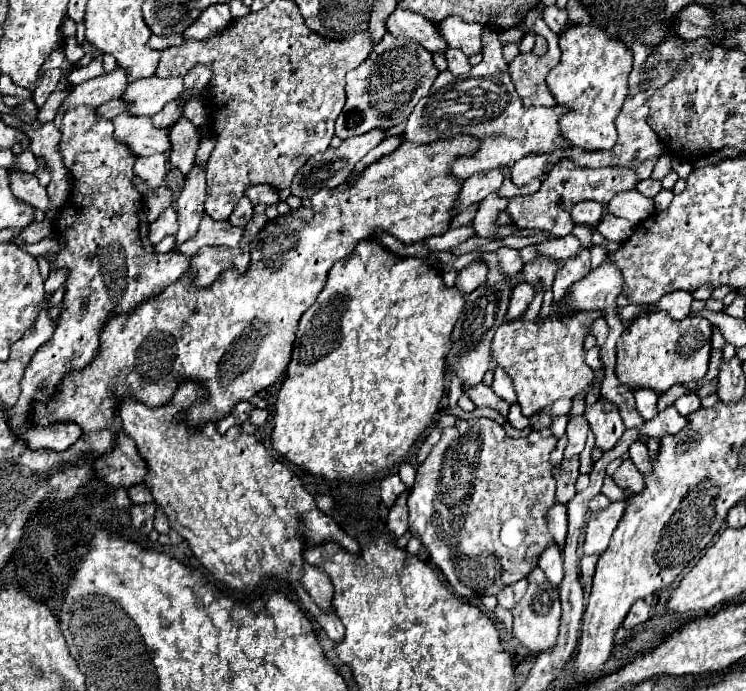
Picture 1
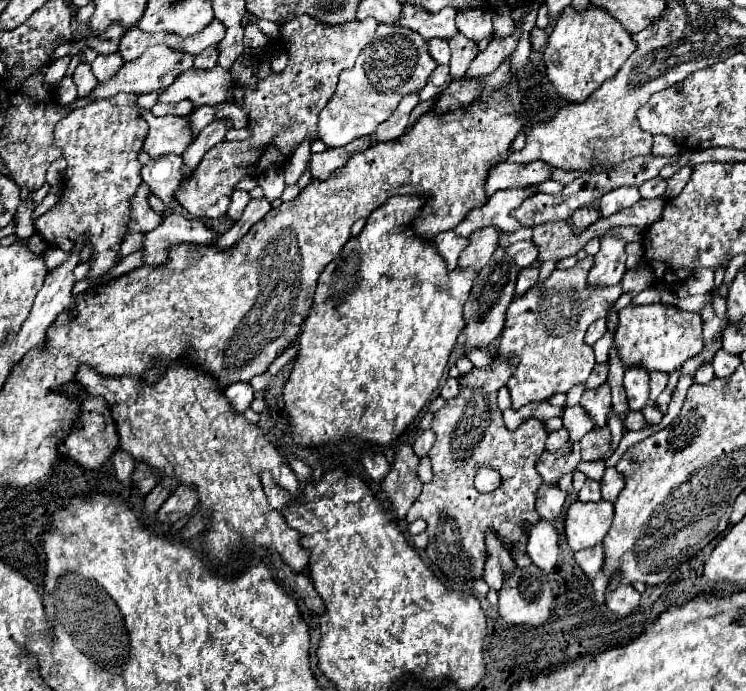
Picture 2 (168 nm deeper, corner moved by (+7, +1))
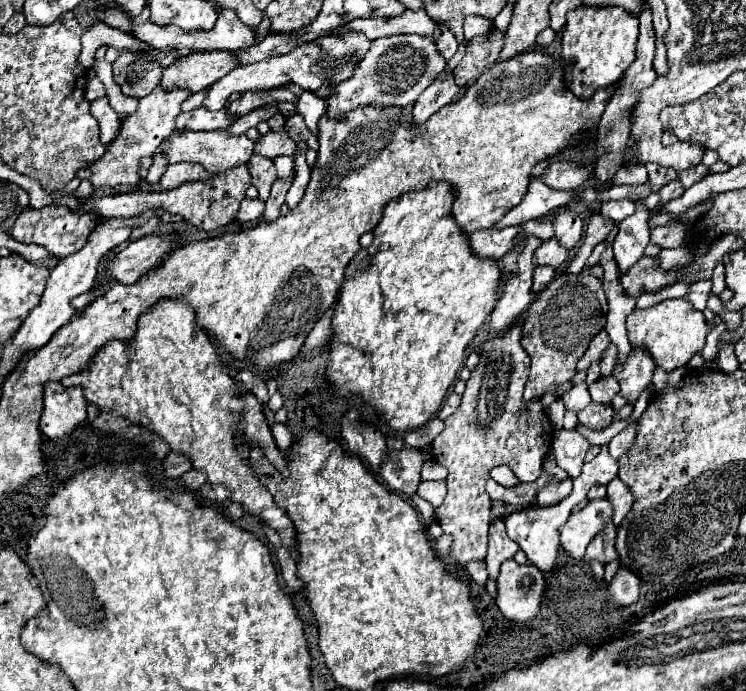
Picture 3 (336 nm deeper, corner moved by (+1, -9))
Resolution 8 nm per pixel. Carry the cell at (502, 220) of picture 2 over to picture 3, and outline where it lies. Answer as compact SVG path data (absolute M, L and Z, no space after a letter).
M533 180L533 184L527 190L527 196L523 198L523 202L515 208L511 208L511 212L507 212L507 216L495 224L497 228L505 228L505 226L515 226L515 224L523 224L531 218L539 218L545 216L547 212L559 208L559 206L567 206L573 200L573 192L569 190L553 190L549 188L543 180Z

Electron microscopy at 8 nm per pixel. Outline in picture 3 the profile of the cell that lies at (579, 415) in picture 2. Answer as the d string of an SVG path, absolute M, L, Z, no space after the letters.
M591 402L577 416L579 416L579 424L583 424L587 428L593 428L593 430L603 430L613 420L613 406L611 404L593 404Z

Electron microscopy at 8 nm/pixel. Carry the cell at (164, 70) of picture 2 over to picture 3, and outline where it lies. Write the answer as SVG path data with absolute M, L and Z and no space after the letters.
M201 52L197 56L185 56L167 66L161 78L163 88L187 88L199 92L209 88L221 76L241 66L235 52Z

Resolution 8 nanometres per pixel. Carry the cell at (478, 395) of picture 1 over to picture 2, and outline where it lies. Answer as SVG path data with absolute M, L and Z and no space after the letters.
M447 378L439 394L441 394L445 400L451 400L451 398L457 398L457 396L459 396L459 392L461 392L459 378Z

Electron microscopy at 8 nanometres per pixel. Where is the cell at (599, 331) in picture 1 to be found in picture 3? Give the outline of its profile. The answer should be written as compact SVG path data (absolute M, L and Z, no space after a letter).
M605 329L601 330L593 340L591 340L591 344L589 344L589 348L587 348L587 352L583 354L583 358L579 360L579 364L577 364L577 372L583 372L583 370L587 370L589 366L591 366L591 362L593 360L597 360L597 358L601 358L601 354L605 352L605 348L609 346L609 334L605 332Z

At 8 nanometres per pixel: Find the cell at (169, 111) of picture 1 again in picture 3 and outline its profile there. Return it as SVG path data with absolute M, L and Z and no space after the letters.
M205 106L191 110L191 112L181 112L177 116L177 130L225 130L235 122L237 116L231 116L227 108L221 108L217 112L207 110Z

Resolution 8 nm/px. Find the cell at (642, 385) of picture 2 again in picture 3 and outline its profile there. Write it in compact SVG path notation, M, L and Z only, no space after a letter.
M633 348L625 362L615 362L613 376L621 384L621 392L627 402L639 398L639 394L651 384L651 376L655 370L655 362L647 354L645 348Z

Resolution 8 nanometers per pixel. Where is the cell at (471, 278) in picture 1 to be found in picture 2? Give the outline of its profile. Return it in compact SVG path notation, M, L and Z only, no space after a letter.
M489 226L477 230L477 234L469 238L471 244L459 256L459 268L461 270L473 268L479 272L489 262L493 250L497 248L497 240L499 240L499 228Z

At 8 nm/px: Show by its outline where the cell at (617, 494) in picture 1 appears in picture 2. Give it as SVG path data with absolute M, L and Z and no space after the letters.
M597 460L597 462L581 462L577 468L579 468L587 478L601 482L601 480L603 480L603 472L605 472L607 466L605 466L605 460Z

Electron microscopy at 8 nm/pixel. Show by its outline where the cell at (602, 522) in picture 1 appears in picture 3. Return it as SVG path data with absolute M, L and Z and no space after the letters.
M607 498L591 500L583 510L573 512L573 516L569 516L569 520L559 528L561 548L569 556L581 560L585 556L587 544L605 528L611 512L613 506Z

